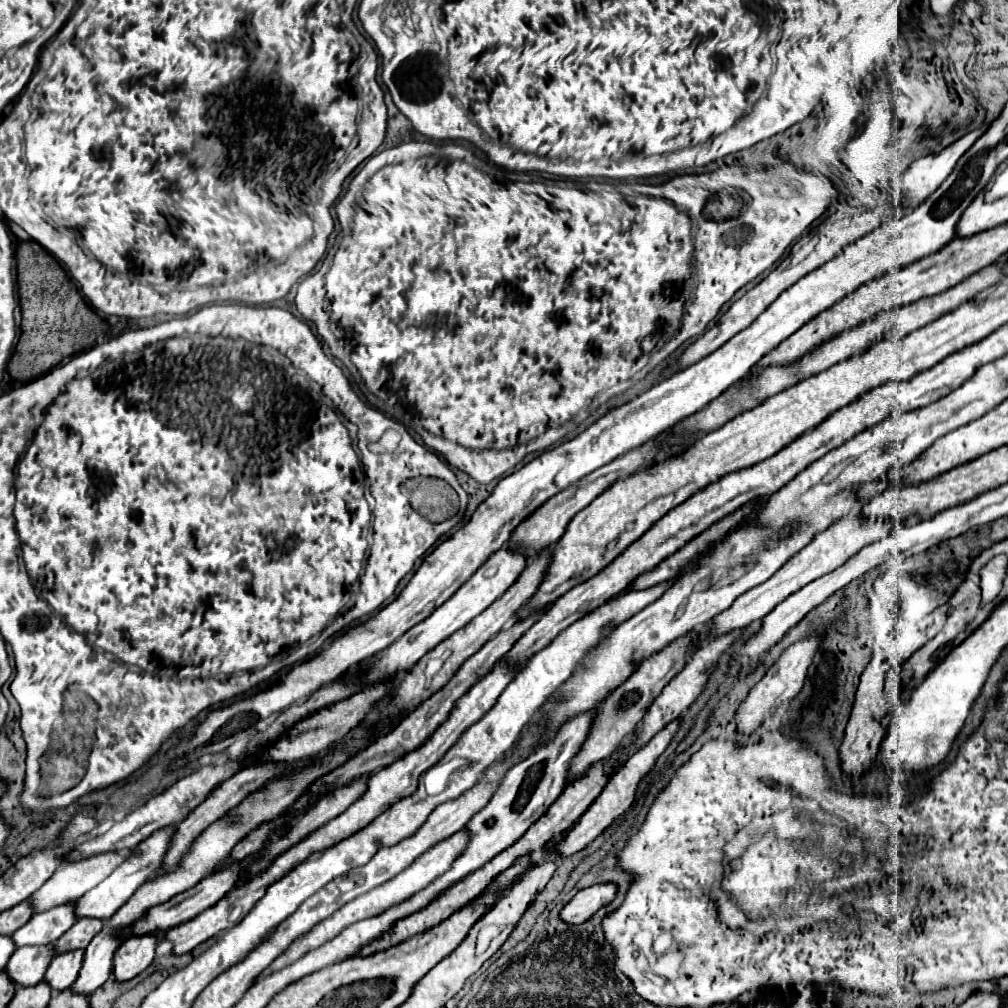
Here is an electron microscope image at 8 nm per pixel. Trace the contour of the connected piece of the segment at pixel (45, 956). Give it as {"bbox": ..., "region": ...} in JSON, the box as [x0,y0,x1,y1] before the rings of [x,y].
{"bbox":[4,946,54,988],"region":[[[48,946],[48,948],[18,948],[10,956],[4,970],[14,984],[26,986],[26,988],[36,986],[44,978],[44,972],[46,972],[52,956],[54,956],[52,946]]]}

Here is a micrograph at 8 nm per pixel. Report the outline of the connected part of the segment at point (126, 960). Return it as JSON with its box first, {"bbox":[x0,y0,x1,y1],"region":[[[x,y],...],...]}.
{"bbox":[112,934,160,982],"region":[[[152,934],[122,942],[114,952],[114,964],[112,964],[114,978],[118,982],[126,982],[138,976],[144,968],[148,968],[154,960],[154,948],[158,942],[160,938]]]}

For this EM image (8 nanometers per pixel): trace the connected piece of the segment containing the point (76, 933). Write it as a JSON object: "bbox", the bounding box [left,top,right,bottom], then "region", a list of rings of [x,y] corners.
{"bbox":[54,920,102,954],"region":[[[76,920],[76,924],[56,940],[54,944],[54,952],[56,954],[64,954],[64,952],[72,952],[72,950],[80,950],[84,946],[90,944],[92,936],[96,936],[102,930],[102,922],[100,920]]]}

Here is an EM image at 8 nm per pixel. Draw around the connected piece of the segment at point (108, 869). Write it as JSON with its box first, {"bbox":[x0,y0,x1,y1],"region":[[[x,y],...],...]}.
{"bbox":[30,852,126,914],"region":[[[104,852],[100,856],[92,856],[92,860],[82,860],[76,864],[60,864],[60,868],[56,868],[56,872],[46,880],[46,884],[30,896],[32,912],[40,914],[62,904],[74,904],[80,896],[84,896],[104,878],[108,878],[124,862],[124,858],[126,858],[126,852]]]}

